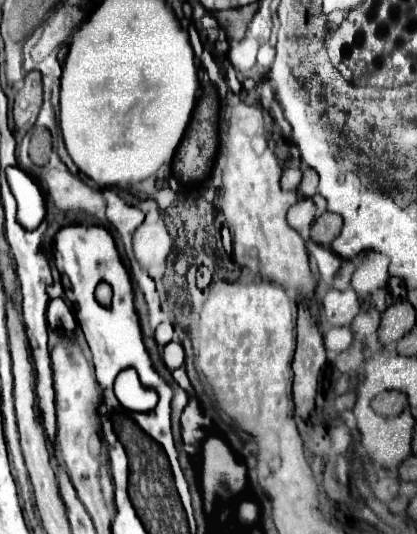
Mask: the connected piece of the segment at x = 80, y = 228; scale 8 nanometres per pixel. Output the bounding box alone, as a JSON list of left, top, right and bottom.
[48,223,172,417]

